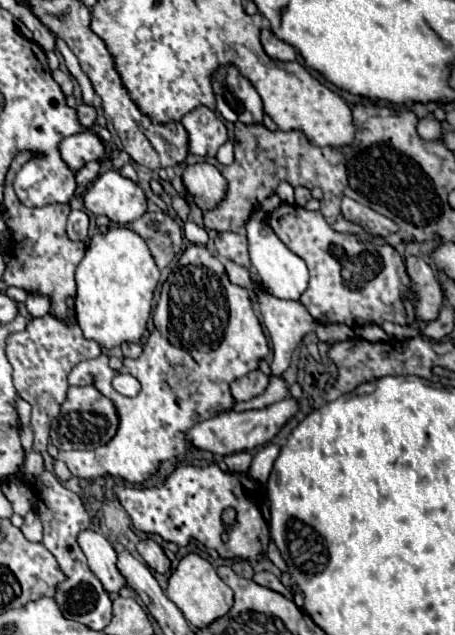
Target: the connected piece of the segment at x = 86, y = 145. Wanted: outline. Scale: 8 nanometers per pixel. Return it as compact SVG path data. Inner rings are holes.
M85 130L85 132L69 136L61 142L61 156L63 156L65 164L73 172L77 172L91 160L103 162L107 156L107 150L105 150L103 140L97 134Z

